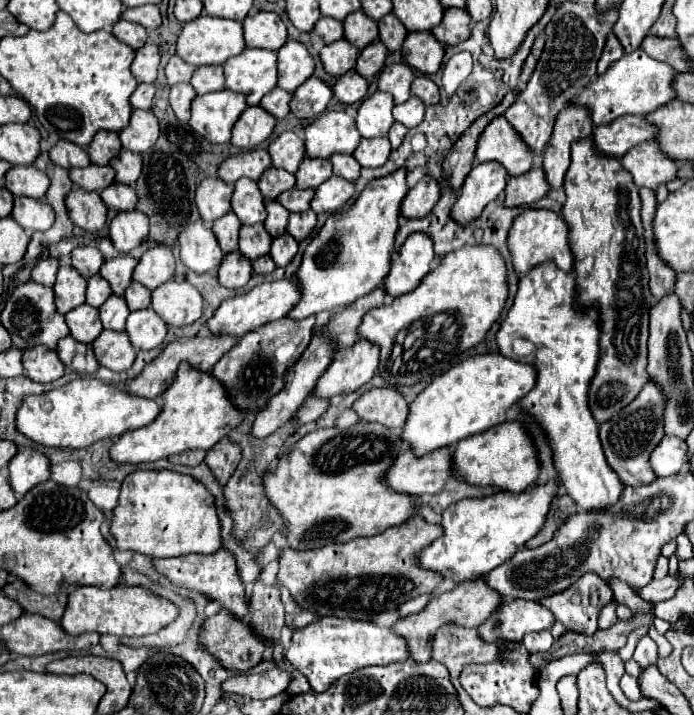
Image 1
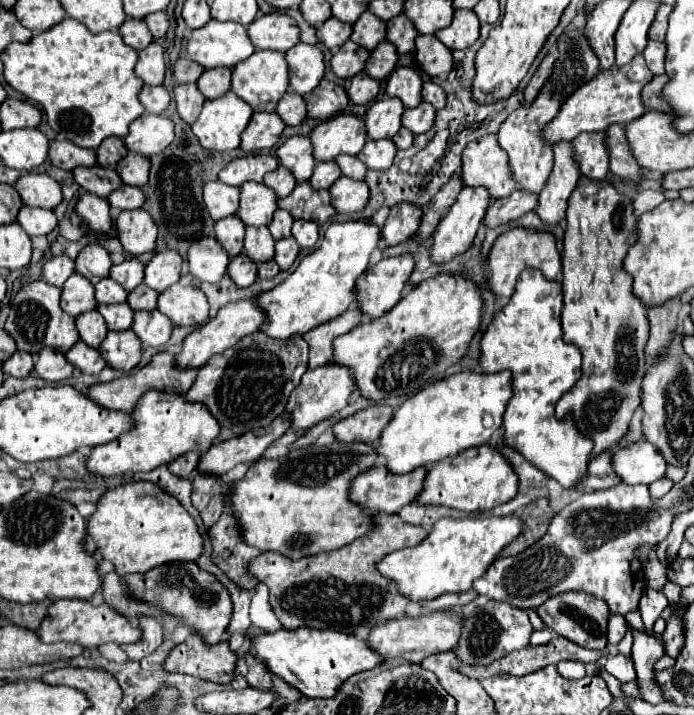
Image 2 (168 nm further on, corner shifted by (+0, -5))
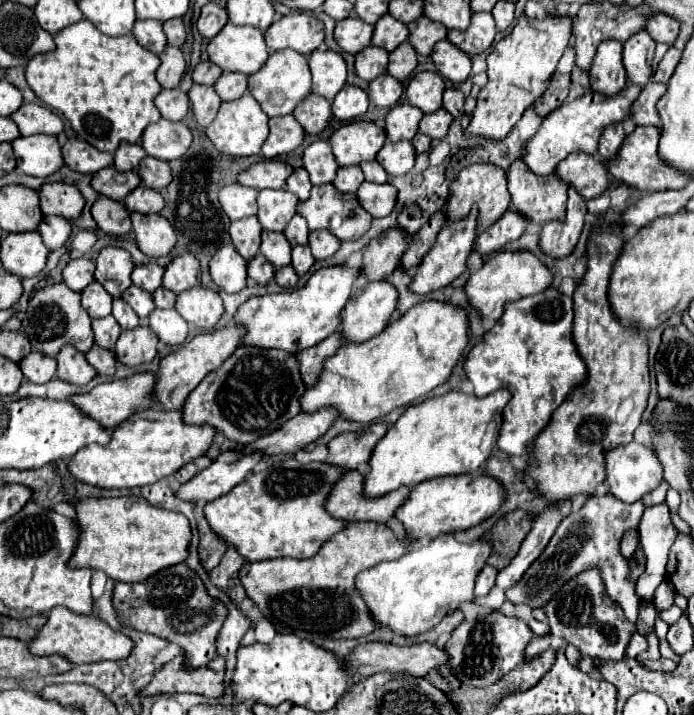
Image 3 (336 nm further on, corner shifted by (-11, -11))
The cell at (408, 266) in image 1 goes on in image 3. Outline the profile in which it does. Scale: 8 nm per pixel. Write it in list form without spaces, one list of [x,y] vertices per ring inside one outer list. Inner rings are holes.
[[[388,281],[366,283],[364,289],[352,293],[340,313],[340,335],[352,343],[364,343],[378,335],[392,311],[396,309],[396,289]]]

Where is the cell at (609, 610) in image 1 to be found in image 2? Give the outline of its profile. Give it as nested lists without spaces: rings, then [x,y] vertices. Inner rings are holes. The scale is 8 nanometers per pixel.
[[[611,613],[609,615],[609,627],[607,627],[607,641],[609,641],[609,645],[617,645],[623,639],[625,631],[627,631],[627,623],[625,623],[623,615]]]

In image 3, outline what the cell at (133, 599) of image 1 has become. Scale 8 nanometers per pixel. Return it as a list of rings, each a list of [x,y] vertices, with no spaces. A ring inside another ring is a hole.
[[[54,607],[48,615],[46,625],[38,631],[34,641],[28,645],[28,651],[32,655],[62,655],[72,665],[82,665],[82,663],[96,663],[104,659],[126,659],[132,651],[132,639],[128,639],[120,631],[110,629],[104,621],[92,615],[88,617],[76,615],[66,607]]]

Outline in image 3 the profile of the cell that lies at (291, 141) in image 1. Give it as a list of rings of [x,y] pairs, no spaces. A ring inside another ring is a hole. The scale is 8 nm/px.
[[[314,141],[312,145],[308,145],[302,161],[314,185],[324,185],[324,183],[334,181],[338,165],[336,165],[336,159],[328,141]]]

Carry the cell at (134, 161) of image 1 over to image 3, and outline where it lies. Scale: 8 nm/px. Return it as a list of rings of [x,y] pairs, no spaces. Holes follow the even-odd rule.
[[[144,157],[138,167],[138,175],[146,187],[156,189],[156,191],[168,187],[168,183],[172,181],[170,165],[156,157]]]

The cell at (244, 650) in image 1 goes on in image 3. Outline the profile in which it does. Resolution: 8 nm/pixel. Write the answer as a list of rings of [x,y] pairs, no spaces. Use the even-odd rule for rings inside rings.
[[[178,655],[162,669],[158,669],[152,681],[140,691],[140,697],[148,695],[174,695],[174,693],[198,693],[212,699],[224,695],[224,659],[214,657],[208,665],[186,671],[184,655]]]

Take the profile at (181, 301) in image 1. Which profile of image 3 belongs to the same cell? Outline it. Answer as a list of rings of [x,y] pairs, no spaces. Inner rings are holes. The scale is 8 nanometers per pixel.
[[[192,287],[192,289],[186,289],[184,293],[178,295],[176,311],[192,327],[214,329],[224,307],[222,307],[222,299],[216,291],[204,289],[204,287]]]

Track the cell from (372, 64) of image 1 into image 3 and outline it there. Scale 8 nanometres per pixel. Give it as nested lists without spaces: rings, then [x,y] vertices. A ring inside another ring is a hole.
[[[404,41],[402,45],[398,45],[392,53],[390,53],[390,63],[388,63],[388,73],[400,81],[406,81],[414,69],[416,69],[418,61],[416,61],[416,51],[412,49],[412,45],[408,41]]]

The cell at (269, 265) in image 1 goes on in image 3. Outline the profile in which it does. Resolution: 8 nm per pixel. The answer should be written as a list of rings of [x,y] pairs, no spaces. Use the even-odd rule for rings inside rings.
[[[290,265],[278,269],[274,279],[276,279],[276,283],[278,283],[280,287],[284,287],[284,289],[292,289],[292,287],[296,287],[296,283],[298,283],[298,275],[296,275],[296,271],[294,271]]]

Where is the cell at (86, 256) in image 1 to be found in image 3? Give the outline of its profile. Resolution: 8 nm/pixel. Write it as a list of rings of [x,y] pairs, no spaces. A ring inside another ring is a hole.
[[[104,247],[96,261],[96,281],[102,283],[114,299],[118,299],[132,285],[132,269],[134,263],[126,249]]]

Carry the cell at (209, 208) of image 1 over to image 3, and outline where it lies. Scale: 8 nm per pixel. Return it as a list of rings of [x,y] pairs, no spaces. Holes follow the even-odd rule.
[[[232,183],[220,189],[220,205],[224,213],[236,221],[248,215],[256,215],[256,195],[258,191],[252,187],[244,187],[240,183]]]

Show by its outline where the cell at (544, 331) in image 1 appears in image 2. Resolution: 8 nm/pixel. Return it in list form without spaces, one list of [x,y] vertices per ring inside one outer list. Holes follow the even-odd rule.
[[[525,269],[521,273],[521,281],[517,281],[517,289],[511,297],[511,301],[495,315],[491,325],[487,327],[483,339],[481,339],[481,367],[483,373],[497,373],[509,369],[513,373],[513,399],[507,405],[507,411],[503,415],[503,427],[505,427],[505,441],[513,449],[517,449],[523,457],[527,457],[539,471],[559,481],[565,489],[575,491],[579,483],[587,477],[593,441],[585,437],[569,413],[563,419],[555,417],[555,403],[567,393],[581,377],[581,351],[573,343],[563,341],[563,329],[561,329],[561,307],[563,307],[563,295],[561,295],[561,283],[559,281],[547,281],[541,271],[537,269]]]

